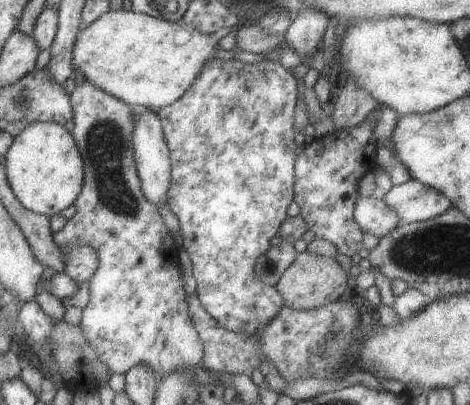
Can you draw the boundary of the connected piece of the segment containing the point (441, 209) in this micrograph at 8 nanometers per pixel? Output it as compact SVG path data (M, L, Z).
M415 179L393 185L388 192L379 195L405 223L432 220L454 208L442 192Z

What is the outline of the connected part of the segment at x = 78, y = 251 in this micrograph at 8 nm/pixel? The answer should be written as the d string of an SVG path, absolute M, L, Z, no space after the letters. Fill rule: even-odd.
M68 246L61 249L64 252L64 274L77 284L86 284L98 268L96 250L90 246Z

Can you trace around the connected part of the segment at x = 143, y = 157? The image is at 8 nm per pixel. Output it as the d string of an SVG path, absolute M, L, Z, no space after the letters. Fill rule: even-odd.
M134 108L132 146L134 146L134 160L144 196L153 204L164 206L168 203L172 166L162 122L151 109Z

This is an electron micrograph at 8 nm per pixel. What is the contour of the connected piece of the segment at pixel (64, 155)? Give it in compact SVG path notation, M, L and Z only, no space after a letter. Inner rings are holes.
M34 122L24 128L6 156L7 182L16 199L36 214L52 217L75 205L84 186L84 160L74 136L56 122Z

